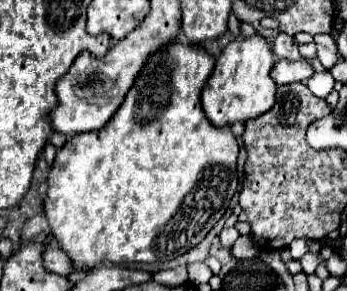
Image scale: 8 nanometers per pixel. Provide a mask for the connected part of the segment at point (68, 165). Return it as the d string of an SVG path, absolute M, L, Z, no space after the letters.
M180 41L172 43L170 47L154 53L148 59L144 71L136 79L134 87L128 91L122 107L114 113L114 117L108 121L108 125L104 129L92 131L92 133L80 133L80 135L72 137L70 141L66 141L66 145L62 149L58 149L56 159L48 171L48 191L46 191L46 199L44 199L44 217L48 219L50 235L60 245L60 249L70 257L76 275L88 273L106 261L114 263L114 265L126 265L126 263L162 263L162 261L176 259L176 257L188 253L190 249L194 249L206 237L206 233L216 225L216 221L224 215L224 211L228 209L230 199L234 197L234 193L238 189L236 157L238 157L240 147L238 147L236 137L232 135L230 127L222 127L222 129L212 127L212 123L208 123L208 119L200 107L200 91L202 91L204 83L208 81L212 67L214 67L214 57L208 55L202 47L182 45Z

